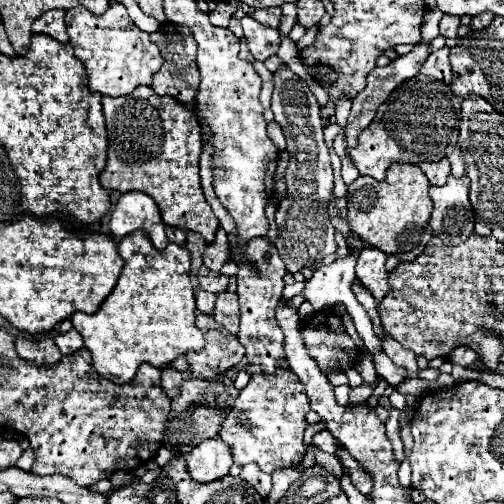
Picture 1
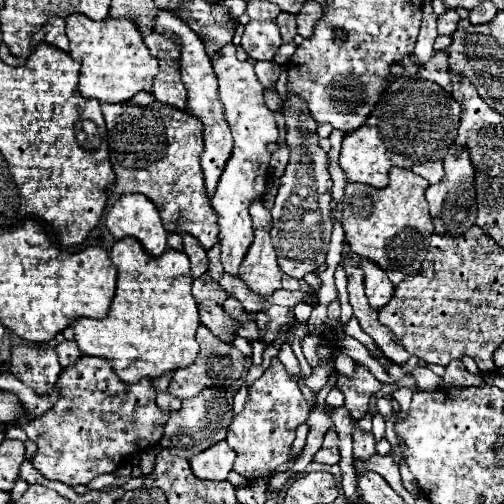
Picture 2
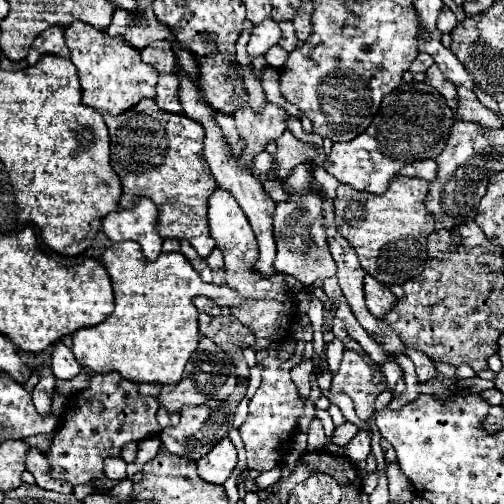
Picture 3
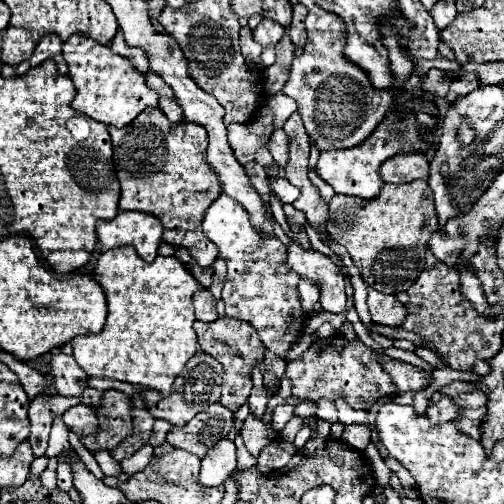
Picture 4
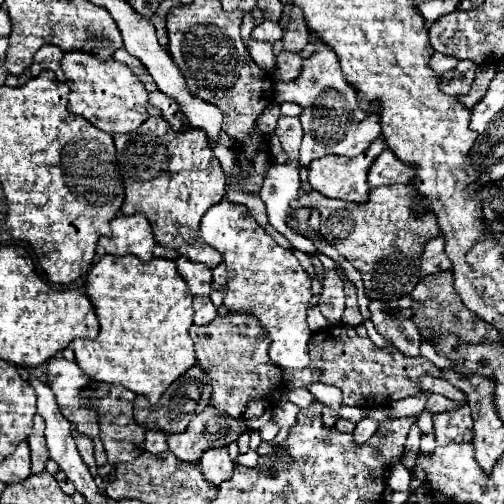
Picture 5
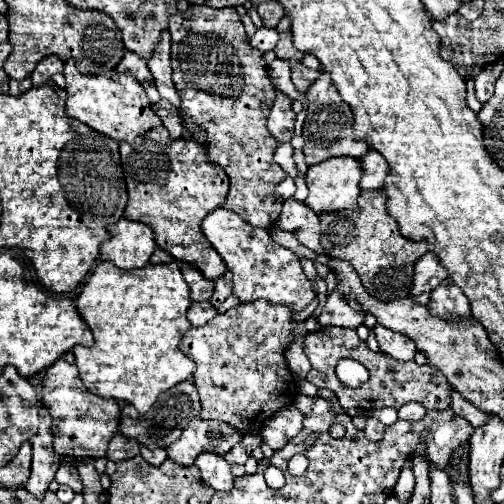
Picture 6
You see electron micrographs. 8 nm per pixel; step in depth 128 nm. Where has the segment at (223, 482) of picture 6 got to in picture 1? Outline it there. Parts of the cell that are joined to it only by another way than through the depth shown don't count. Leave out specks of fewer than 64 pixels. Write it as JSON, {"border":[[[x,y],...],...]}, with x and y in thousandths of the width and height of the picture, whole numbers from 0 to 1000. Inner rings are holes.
{"border":[[[417,869],[365,901],[373,937],[389,956],[425,956],[452,944],[460,925],[460,897],[437,869]]]}

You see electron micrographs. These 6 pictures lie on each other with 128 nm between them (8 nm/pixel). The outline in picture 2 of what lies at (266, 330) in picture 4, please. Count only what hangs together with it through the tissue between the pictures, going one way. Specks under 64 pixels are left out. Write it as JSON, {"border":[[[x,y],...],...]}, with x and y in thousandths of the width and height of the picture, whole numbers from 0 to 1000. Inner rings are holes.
{"border":[[[448,87],[433,99],[433,107],[421,115],[425,143],[433,151],[433,183],[437,198],[448,214],[448,238],[460,254],[464,270],[464,302],[448,325],[448,337],[433,361],[433,373],[425,389],[417,393],[417,405],[433,429],[437,448],[437,488],[440,488],[440,524],[444,540],[472,548],[472,528],[480,524],[484,508],[492,504],[492,492],[504,476],[500,460],[500,433],[492,429],[496,401],[512,389],[524,389],[528,369],[508,369],[508,353],[532,349],[532,325],[536,325],[536,302],[528,298],[536,282],[552,278],[552,250],[544,238],[544,222],[532,218],[524,202],[524,179],[504,147],[504,131],[492,123],[476,123],[468,115],[468,91]]]}

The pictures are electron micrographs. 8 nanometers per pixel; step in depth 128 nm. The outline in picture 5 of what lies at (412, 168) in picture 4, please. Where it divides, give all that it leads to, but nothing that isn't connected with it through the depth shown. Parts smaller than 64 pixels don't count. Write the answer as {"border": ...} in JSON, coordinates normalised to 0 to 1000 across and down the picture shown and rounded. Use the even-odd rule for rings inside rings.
{"border":[[[766,294],[734,329],[730,341],[730,369],[774,369],[774,365],[810,365],[821,349],[817,333],[806,333],[810,325],[786,317],[786,310]]]}

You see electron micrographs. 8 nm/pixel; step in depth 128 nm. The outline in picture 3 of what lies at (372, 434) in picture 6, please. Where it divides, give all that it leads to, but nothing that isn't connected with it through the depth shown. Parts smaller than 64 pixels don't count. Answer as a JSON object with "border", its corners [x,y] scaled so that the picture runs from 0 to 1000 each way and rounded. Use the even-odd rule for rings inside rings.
{"border":[[[683,837],[679,845],[671,845],[671,849],[663,853],[659,877],[671,881],[671,885],[687,885],[706,861],[710,861],[710,845],[702,845],[702,841],[694,841],[694,837]]]}

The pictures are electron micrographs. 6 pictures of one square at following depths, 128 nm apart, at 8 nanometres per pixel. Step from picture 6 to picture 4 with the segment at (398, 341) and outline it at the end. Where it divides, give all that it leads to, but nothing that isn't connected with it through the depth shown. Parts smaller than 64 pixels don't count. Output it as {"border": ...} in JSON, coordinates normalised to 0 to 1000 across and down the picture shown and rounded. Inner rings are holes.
{"border":[[[738,571],[730,575],[730,611],[734,611],[742,643],[758,643],[758,647],[774,647],[774,651],[798,647],[802,627],[810,623],[806,607],[794,603],[786,595],[786,587],[766,587]],[[825,688],[821,690],[821,702],[833,708],[837,714],[849,718],[855,726],[861,726],[865,732],[881,730],[879,718],[867,708],[861,696],[843,690],[843,688]]]}

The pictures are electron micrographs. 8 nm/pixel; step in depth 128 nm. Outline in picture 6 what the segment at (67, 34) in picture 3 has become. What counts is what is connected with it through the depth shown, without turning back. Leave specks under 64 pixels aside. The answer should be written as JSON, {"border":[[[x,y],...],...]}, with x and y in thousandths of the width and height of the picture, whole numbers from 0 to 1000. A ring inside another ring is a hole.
{"border":[[[147,119],[127,127],[127,155],[131,155],[131,230],[179,250],[183,258],[234,278],[234,282],[262,282],[270,270],[286,270],[286,262],[317,250],[317,234],[302,222],[298,198],[274,159],[262,151],[234,147],[230,139],[202,139],[190,151],[171,151],[151,139]]]}

